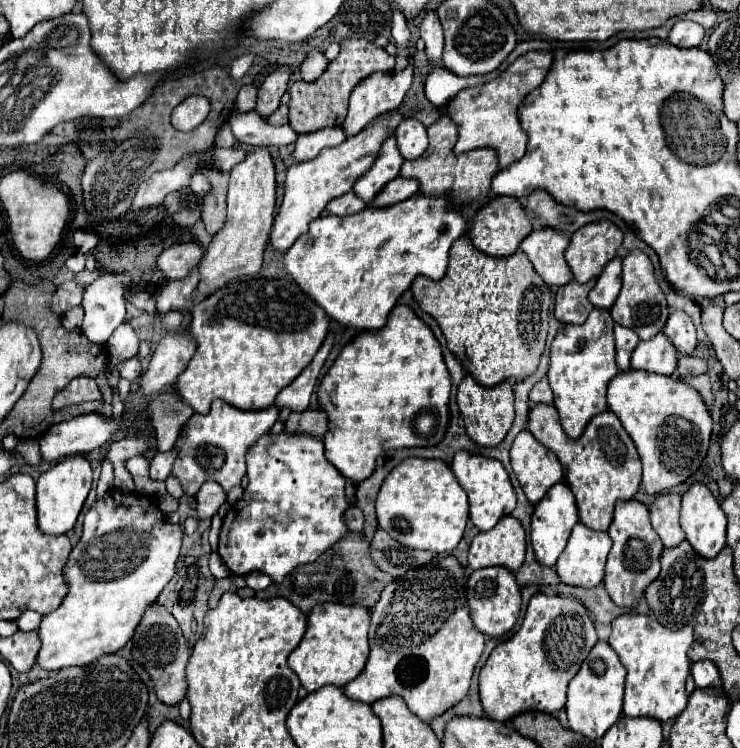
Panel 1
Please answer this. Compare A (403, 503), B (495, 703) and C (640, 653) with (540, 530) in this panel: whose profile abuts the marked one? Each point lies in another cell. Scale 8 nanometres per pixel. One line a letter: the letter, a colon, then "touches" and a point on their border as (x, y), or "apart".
A: apart
B: apart
C: apart

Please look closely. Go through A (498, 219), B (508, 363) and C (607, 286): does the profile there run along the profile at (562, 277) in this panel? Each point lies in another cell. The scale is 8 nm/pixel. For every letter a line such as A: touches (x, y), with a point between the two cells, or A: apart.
A: touches (525, 237)
B: touches (533, 267)
C: apart

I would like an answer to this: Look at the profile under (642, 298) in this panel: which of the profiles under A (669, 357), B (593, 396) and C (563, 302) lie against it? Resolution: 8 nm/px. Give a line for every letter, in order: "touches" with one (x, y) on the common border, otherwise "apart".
A: touches (651, 337)
B: touches (611, 317)
C: apart

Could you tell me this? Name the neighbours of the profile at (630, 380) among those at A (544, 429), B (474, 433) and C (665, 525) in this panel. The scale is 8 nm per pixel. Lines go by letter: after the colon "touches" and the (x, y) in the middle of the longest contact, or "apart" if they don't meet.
A: touches (632, 441)
B: apart
C: touches (664, 491)

